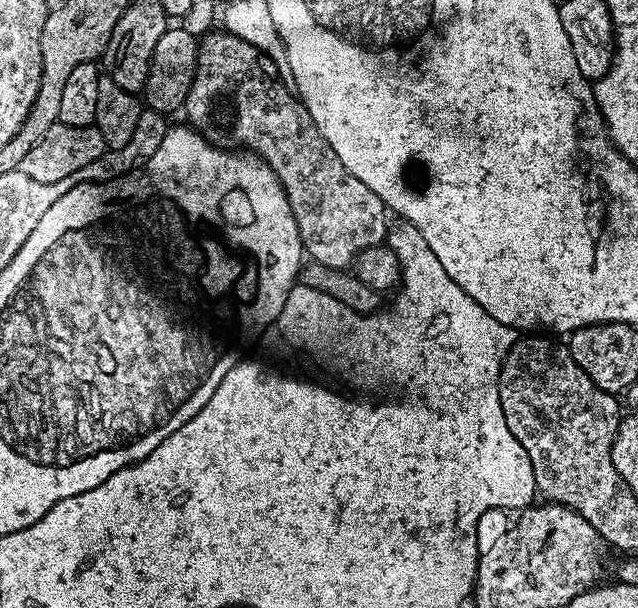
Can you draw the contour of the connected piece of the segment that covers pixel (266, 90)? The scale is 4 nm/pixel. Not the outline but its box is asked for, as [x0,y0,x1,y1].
[184,30,388,269]

